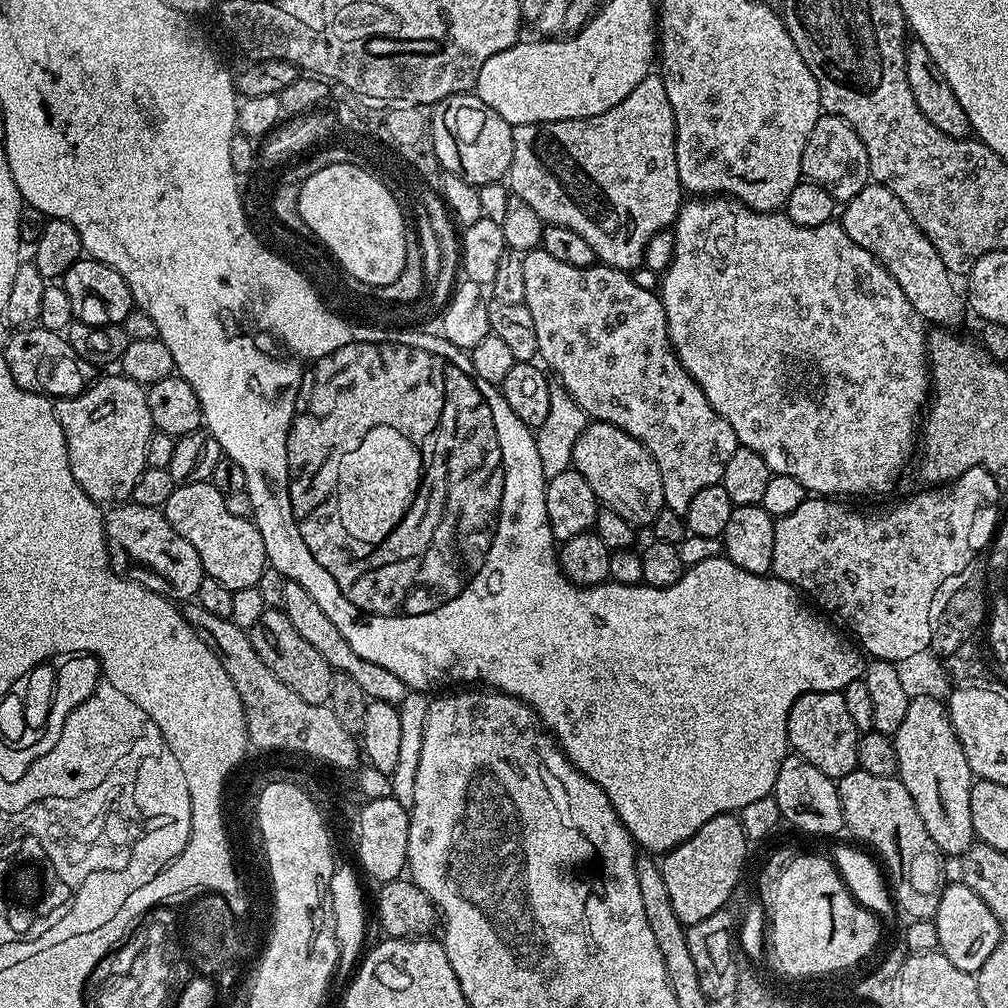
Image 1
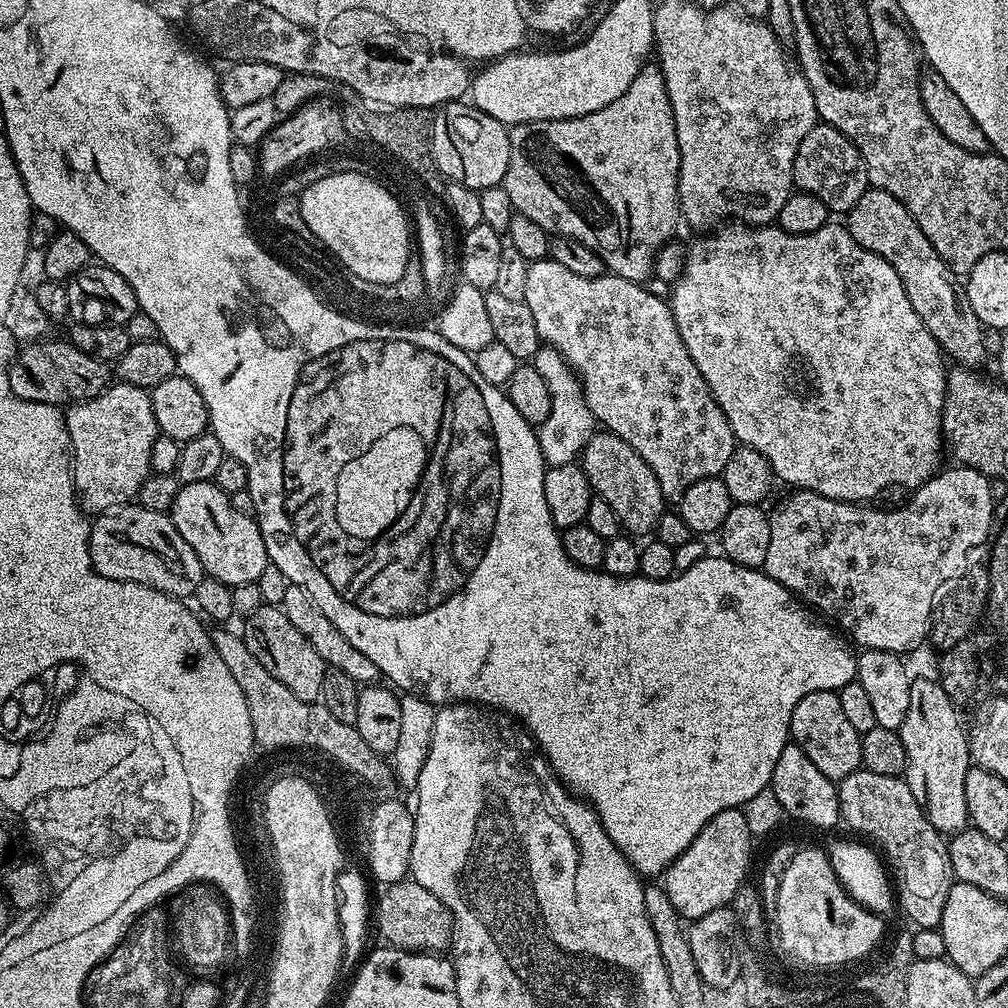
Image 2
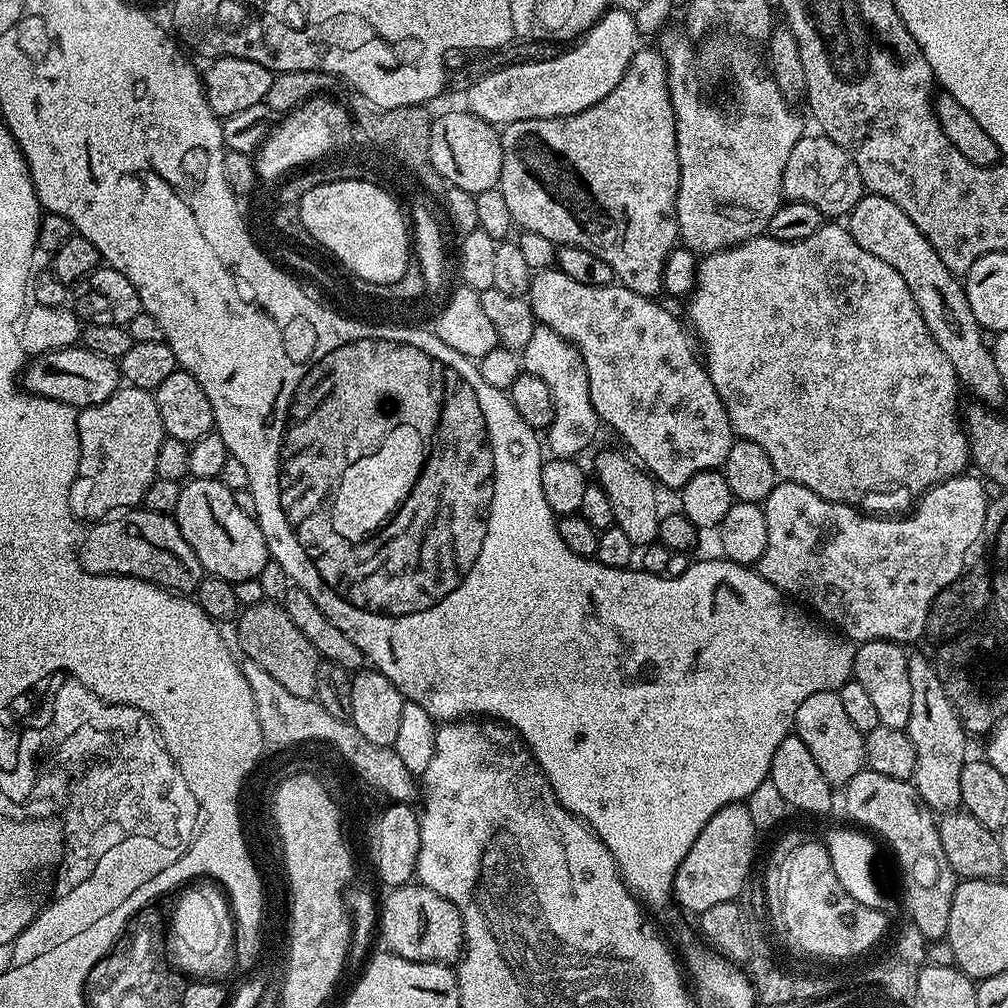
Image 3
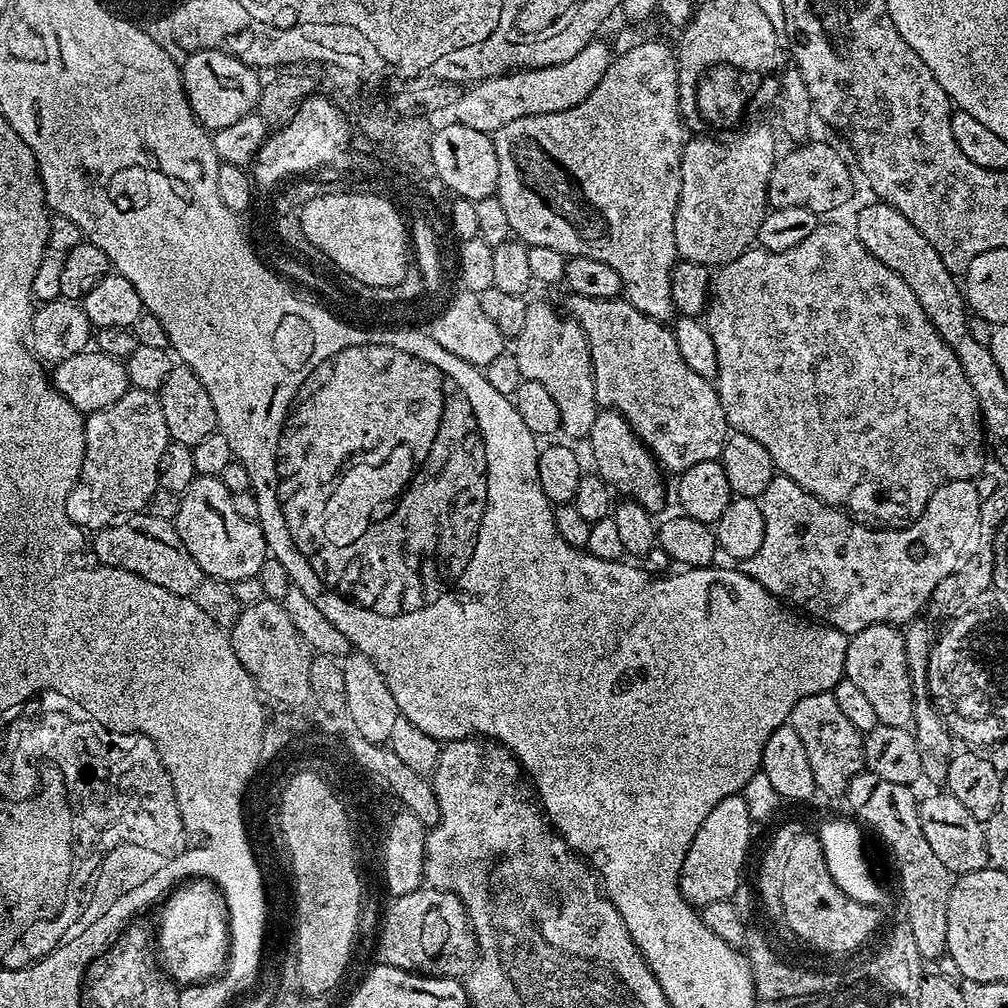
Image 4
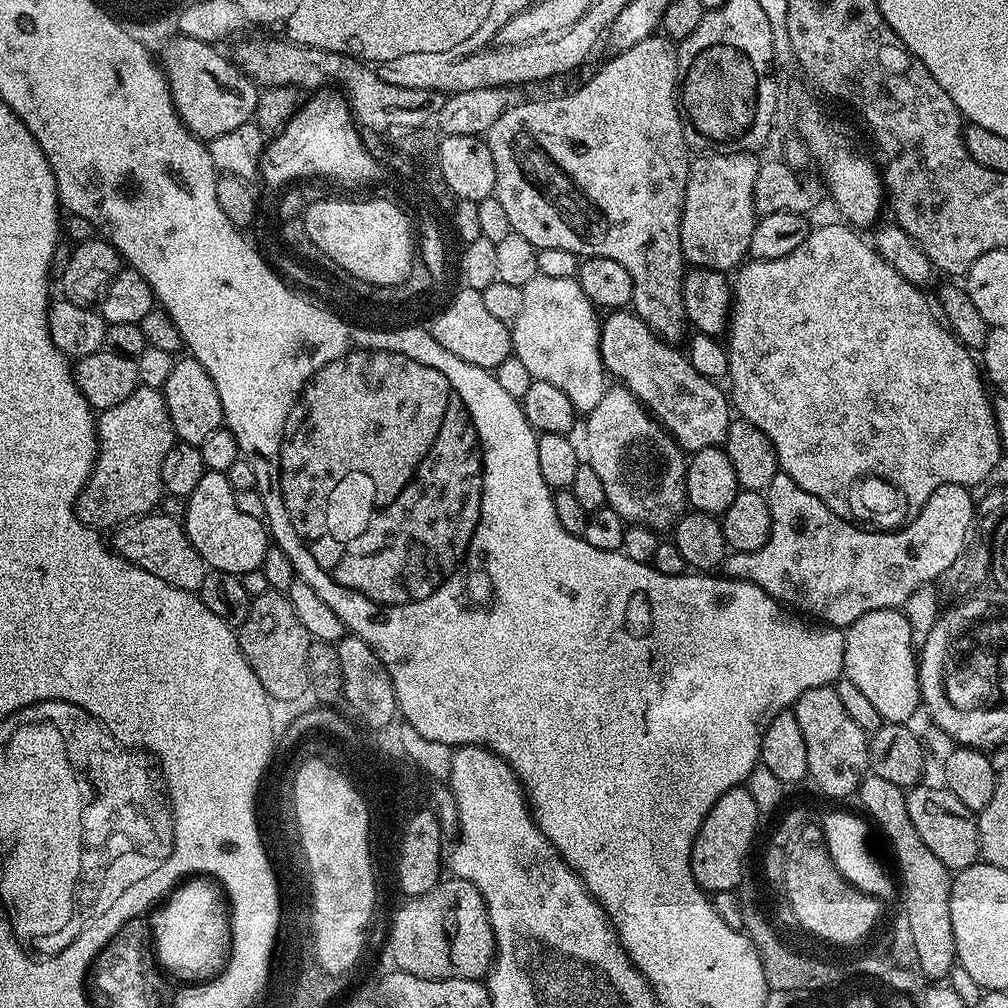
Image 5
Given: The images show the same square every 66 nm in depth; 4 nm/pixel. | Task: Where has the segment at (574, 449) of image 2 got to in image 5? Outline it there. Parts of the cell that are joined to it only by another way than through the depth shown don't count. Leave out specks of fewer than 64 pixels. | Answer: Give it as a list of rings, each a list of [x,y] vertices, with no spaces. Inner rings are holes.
[[[537,274],[524,284],[523,290],[522,310],[510,325],[513,353],[522,358],[533,380],[558,386],[570,398],[577,413],[592,412],[606,391],[606,369],[600,357],[602,320],[598,309],[582,294],[582,286],[574,278],[546,278]]]

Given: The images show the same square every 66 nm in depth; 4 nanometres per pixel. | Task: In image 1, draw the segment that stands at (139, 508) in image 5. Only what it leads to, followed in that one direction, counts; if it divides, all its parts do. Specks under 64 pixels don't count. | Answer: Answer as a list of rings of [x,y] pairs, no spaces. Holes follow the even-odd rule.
[[[116,374],[105,380],[97,379],[80,396],[57,399],[55,406],[62,434],[66,434],[74,482],[101,506],[127,501],[134,490],[134,482],[138,482],[148,467],[146,446],[150,446],[154,429],[146,388],[123,374]]]

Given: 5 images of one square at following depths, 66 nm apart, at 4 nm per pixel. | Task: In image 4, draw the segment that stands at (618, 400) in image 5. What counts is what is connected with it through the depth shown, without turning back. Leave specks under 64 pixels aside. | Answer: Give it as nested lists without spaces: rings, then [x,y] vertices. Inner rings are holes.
[[[600,410],[596,413],[596,421],[590,437],[592,456],[596,459],[595,471],[617,493],[627,499],[635,500],[649,512],[656,514],[664,504],[664,476],[660,461],[651,449],[640,440],[640,436],[632,428],[630,422],[622,414],[611,410]]]

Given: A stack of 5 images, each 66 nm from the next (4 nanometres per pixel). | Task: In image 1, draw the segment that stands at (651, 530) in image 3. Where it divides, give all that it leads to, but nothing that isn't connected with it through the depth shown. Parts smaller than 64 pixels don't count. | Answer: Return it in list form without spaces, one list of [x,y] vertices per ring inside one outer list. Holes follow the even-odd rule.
[[[599,422],[589,423],[588,427],[582,430],[578,442],[574,442],[574,454],[572,455],[572,467],[582,478],[586,478],[590,490],[594,490],[597,501],[603,507],[614,510],[614,514],[626,518],[626,522],[637,529],[647,529],[658,518],[658,514],[664,509],[664,495],[662,494],[662,474],[658,474],[658,466],[652,455],[626,430],[618,430],[613,424],[602,424]]]

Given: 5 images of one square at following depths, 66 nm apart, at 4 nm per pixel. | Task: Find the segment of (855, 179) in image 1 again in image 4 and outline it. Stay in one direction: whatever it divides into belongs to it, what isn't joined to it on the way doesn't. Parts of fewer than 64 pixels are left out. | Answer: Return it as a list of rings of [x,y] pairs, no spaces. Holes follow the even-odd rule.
[[[814,140],[793,147],[793,152],[788,152],[785,156],[783,153],[770,170],[768,203],[772,208],[802,206],[811,212],[823,214],[842,207],[851,198],[853,169],[850,164],[848,169],[848,164],[838,149]]]

